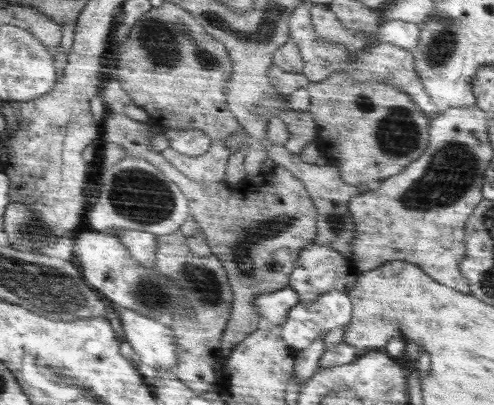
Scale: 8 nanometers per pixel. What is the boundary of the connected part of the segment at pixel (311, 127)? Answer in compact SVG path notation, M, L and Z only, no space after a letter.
M307 111L281 112L278 117L284 121L292 134L292 138L283 146L299 156L302 148L316 139L316 124Z

